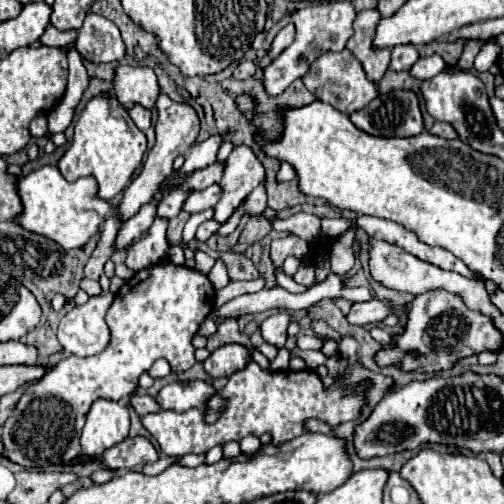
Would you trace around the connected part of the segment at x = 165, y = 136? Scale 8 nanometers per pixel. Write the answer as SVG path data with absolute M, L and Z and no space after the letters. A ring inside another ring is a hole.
M161 94L159 100L157 100L157 112L159 112L157 124L155 124L157 142L155 142L155 146L149 150L141 174L125 188L123 198L121 198L121 202L119 202L119 208L117 208L117 210L121 212L121 218L123 218L123 220L131 218L133 214L137 214L137 210L153 198L153 194L157 192L157 188L159 188L159 184L163 182L163 178L173 172L173 160L175 160L179 154L185 154L185 152L195 144L195 138L197 138L197 134L199 134L199 116L197 116L197 112L193 110L191 104L173 102L169 96Z

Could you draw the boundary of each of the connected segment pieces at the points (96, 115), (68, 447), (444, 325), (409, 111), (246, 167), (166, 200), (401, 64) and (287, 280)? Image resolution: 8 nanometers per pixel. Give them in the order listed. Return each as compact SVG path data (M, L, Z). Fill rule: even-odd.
M99 94L87 102L81 118L75 124L73 142L57 166L69 182L75 182L81 176L95 176L99 182L99 196L111 200L131 182L133 172L143 162L145 150L145 134L133 124L119 100L115 96Z
M167 256L149 266L139 270L131 280L123 284L123 288L115 294L111 308L107 310L107 326L111 330L109 346L89 358L67 356L55 368L51 368L41 382L29 386L29 390L21 396L15 406L13 416L1 428L1 440L7 450L7 458L25 466L25 468L47 468L57 464L71 464L75 458L81 456L81 428L85 424L85 416L89 406L97 398L107 400L123 400L135 392L139 386L139 376L151 368L157 358L165 358L171 364L173 372L185 372L195 364L195 348L191 346L191 338L199 330L201 322L211 314L215 302L215 288L211 280L195 268L177 266Z
M429 290L415 298L413 308L409 312L409 322L401 336L395 336L395 346L383 348L377 354L379 366L399 364L403 370L421 370L421 372L437 372L451 368L457 360L465 356L479 354L483 350L497 352L503 346L499 330L493 326L491 318L469 310L463 300L447 290ZM419 350L421 358L413 360L407 352Z
M407 90L379 94L369 106L351 114L349 118L357 128L371 136L407 138L423 132L419 100Z
M245 144L235 146L219 182L223 188L223 196L215 206L215 220L225 222L233 214L233 210L243 202L243 198L263 182L263 178L265 168L255 156L255 152Z
M177 188L177 190L169 192L167 196L163 196L163 200L157 204L157 216L175 218L181 212L181 208L183 208L183 204L185 204L185 200L187 200L189 194L191 192L185 192L185 190Z
M399 44L391 50L391 68L393 70L409 70L417 62L419 54L413 44Z
M275 270L274 275L278 285L291 293L297 294L307 291L307 287L297 284L292 277L282 271Z

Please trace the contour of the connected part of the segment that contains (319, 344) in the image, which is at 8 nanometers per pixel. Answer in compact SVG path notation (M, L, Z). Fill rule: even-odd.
M299 336L297 338L297 346L301 350L321 350L323 348L323 340L317 336Z

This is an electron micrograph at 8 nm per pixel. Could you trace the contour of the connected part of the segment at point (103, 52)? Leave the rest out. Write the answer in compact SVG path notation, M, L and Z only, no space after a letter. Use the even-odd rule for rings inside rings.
M87 14L77 36L77 50L91 62L113 62L125 56L125 44L119 28L97 14Z

